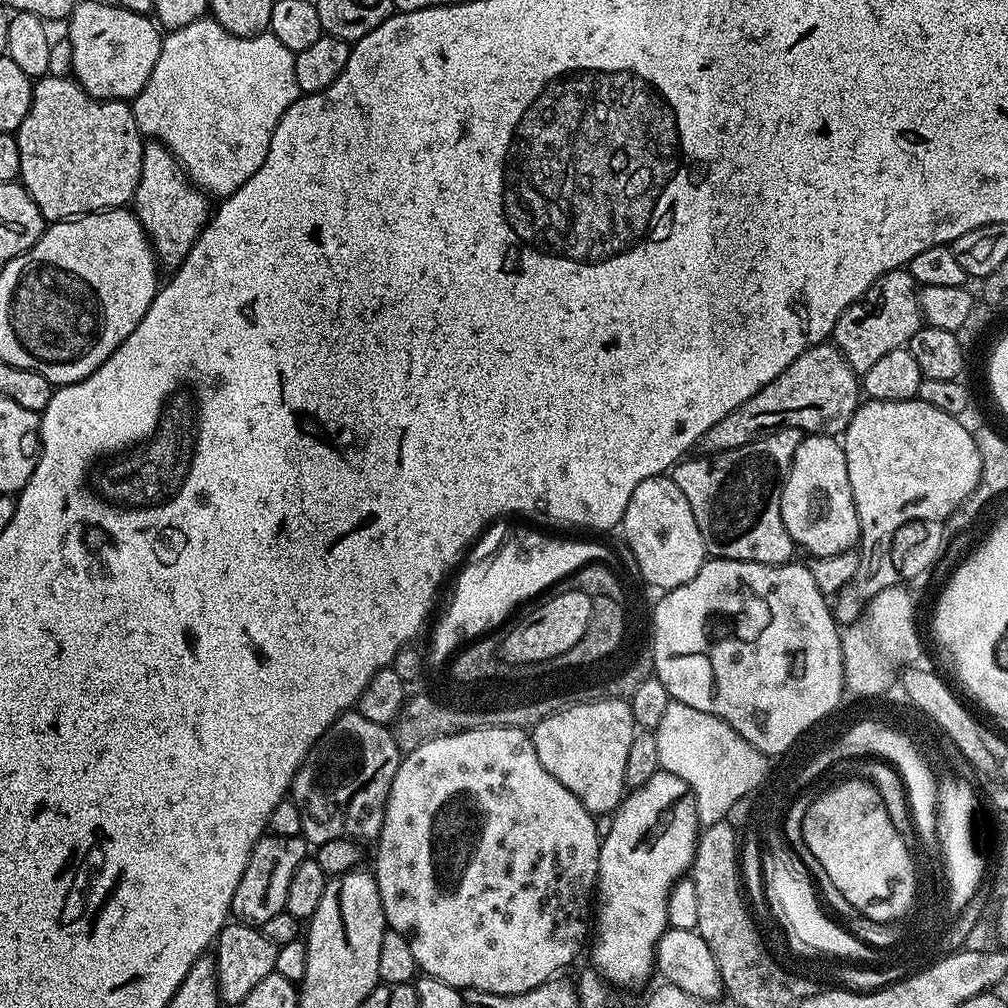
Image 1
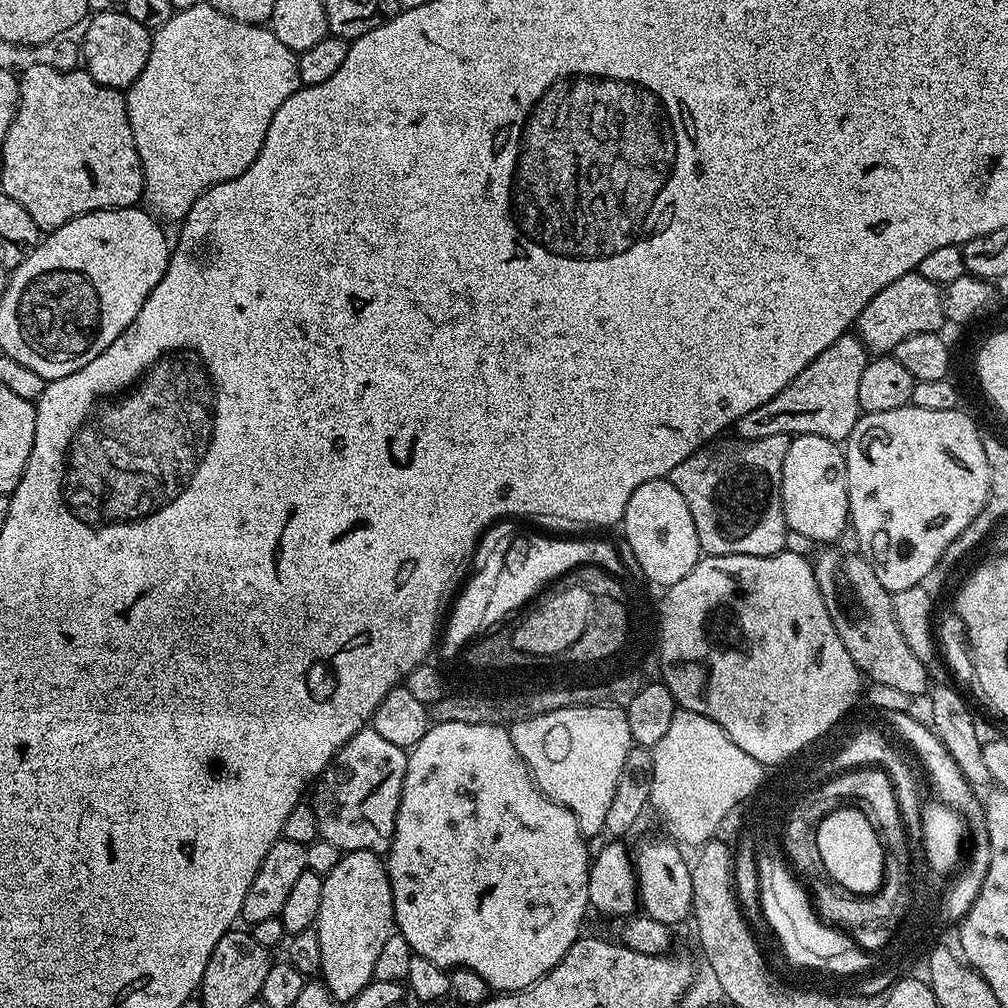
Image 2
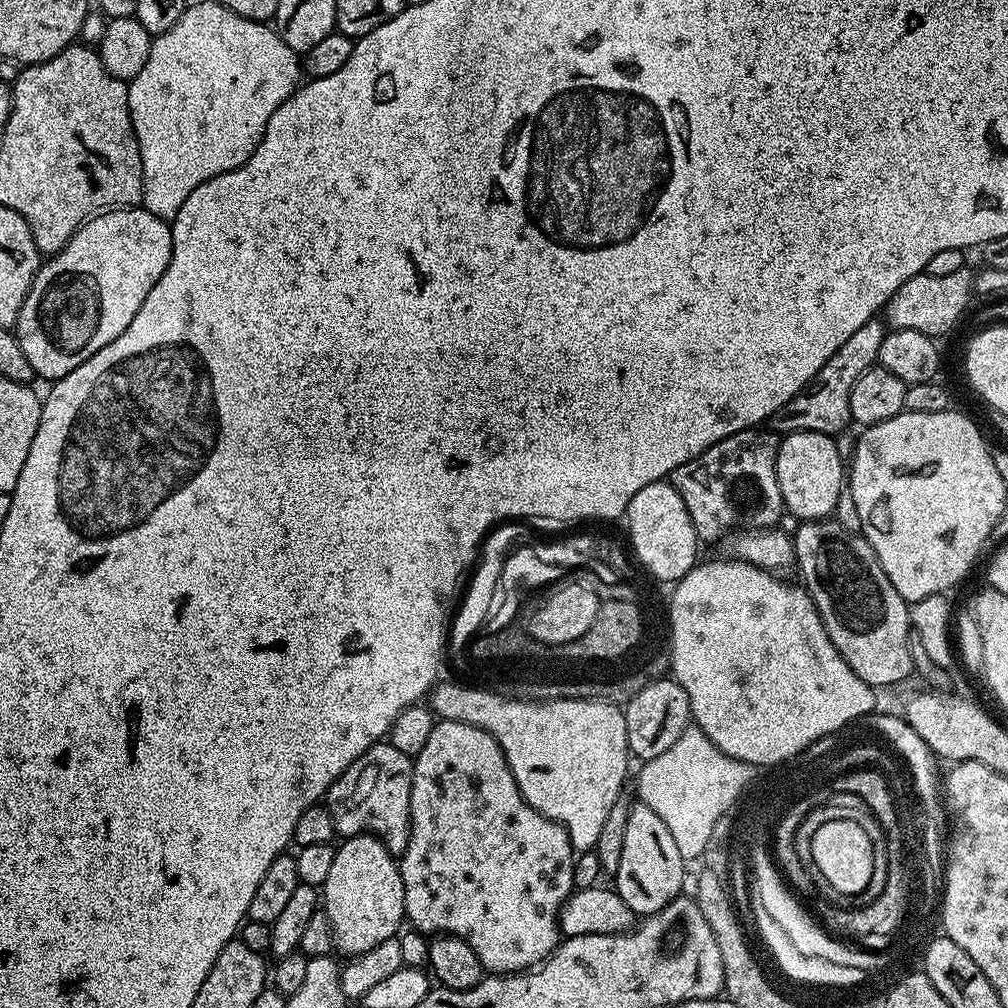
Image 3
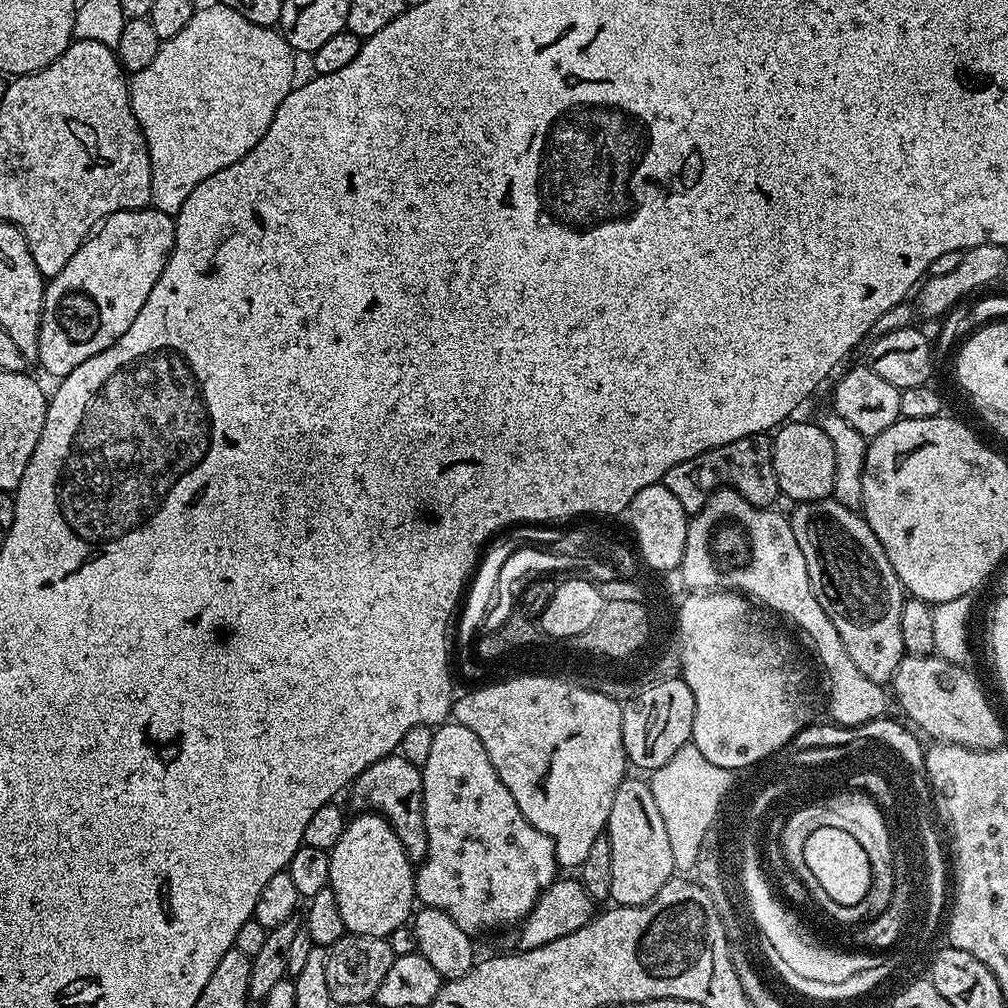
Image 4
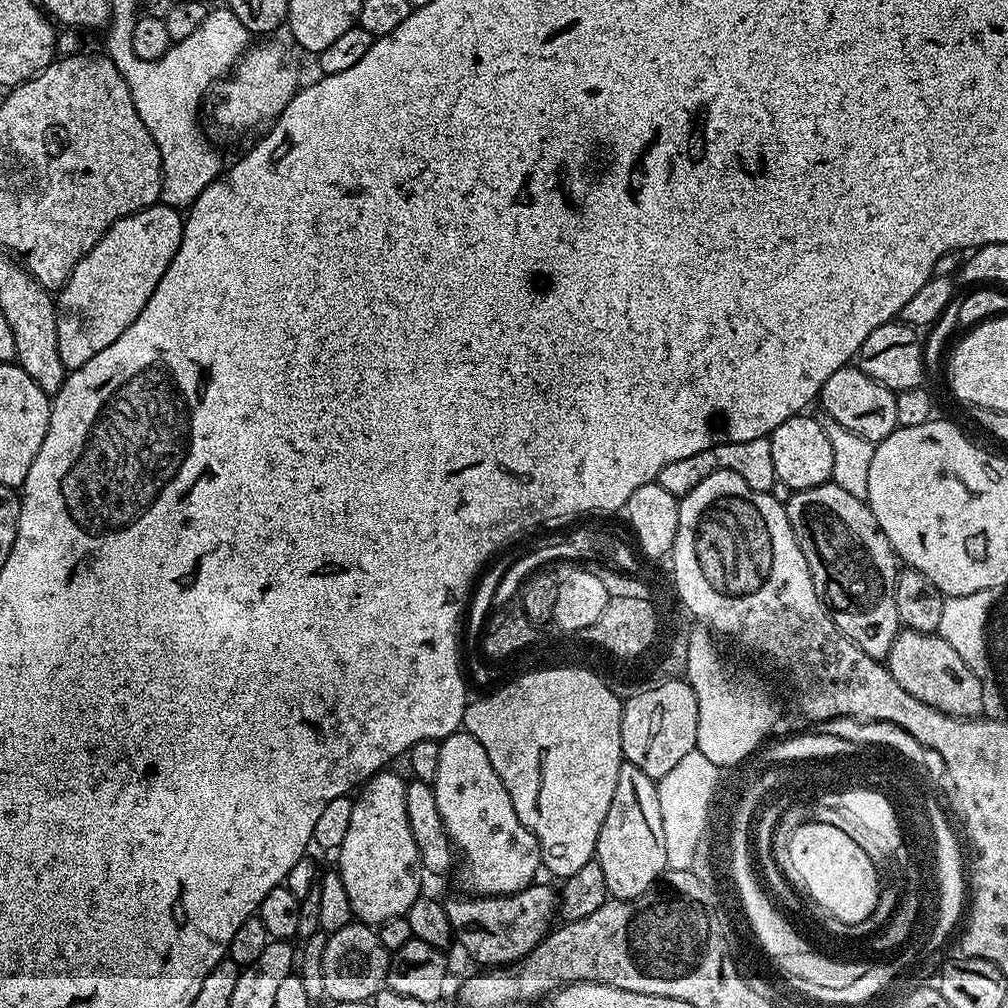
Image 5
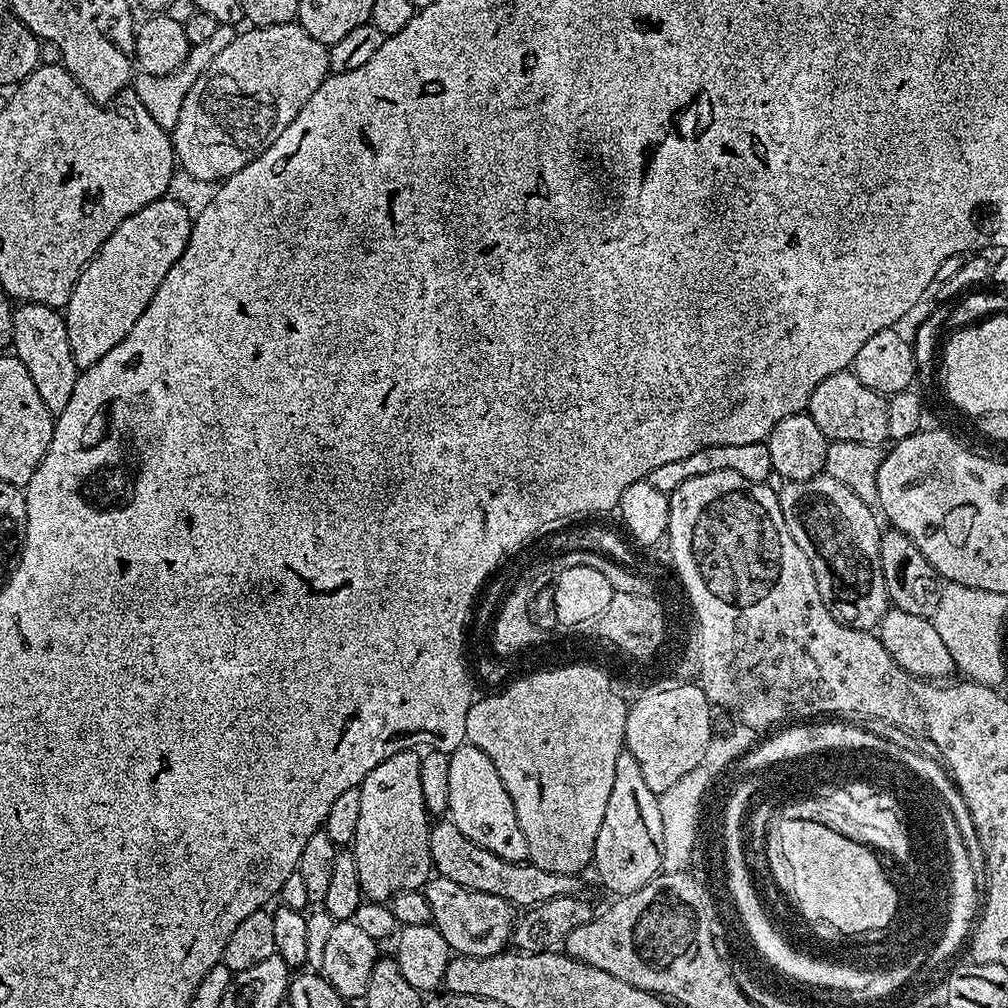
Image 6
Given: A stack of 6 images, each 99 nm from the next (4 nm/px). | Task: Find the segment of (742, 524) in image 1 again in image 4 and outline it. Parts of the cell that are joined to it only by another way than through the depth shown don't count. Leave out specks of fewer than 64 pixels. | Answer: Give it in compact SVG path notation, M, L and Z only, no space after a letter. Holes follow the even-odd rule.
M764 434L738 438L734 442L725 444L720 443L714 450L686 458L686 462L670 466L662 482L666 490L670 490L670 494L674 494L678 502L682 502L682 510L689 514L702 510L708 497L719 487L734 489L738 494L742 494L742 498L746 498L746 502L759 508L775 505L776 496L781 495L774 474L772 442Z

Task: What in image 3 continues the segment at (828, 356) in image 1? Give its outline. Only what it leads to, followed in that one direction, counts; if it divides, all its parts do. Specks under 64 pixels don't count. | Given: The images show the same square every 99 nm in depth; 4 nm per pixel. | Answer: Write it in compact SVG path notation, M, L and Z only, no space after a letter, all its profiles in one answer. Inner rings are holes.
M880 318L866 322L862 330L854 330L850 339L834 350L832 357L824 363L822 370L818 370L814 379L770 417L771 431L777 434L817 432L833 438L839 437L852 420L850 390L854 390L854 382L858 382L858 378L862 378L862 374L866 374L866 370L877 363L878 350L885 335L886 324Z

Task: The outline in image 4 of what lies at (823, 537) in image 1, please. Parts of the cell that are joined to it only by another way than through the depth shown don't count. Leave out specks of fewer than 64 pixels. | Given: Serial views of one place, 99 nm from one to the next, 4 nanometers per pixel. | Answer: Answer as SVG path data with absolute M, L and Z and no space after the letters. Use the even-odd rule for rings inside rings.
M785 423L775 429L771 437L774 474L781 493L796 502L805 500L827 500L834 486L834 446L830 438L822 434L819 423Z

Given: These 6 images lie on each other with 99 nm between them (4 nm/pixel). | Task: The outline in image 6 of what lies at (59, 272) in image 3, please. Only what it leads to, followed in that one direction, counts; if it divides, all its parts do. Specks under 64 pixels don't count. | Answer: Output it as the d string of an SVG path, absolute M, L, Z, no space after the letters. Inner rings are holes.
M168 199L150 202L150 206L126 218L82 270L62 312L77 369L94 366L102 354L114 350L114 346L134 330L134 322L138 322L142 310L150 306L154 290L162 278L166 278L170 266L182 258L182 250L186 250L192 233L194 216L178 201Z

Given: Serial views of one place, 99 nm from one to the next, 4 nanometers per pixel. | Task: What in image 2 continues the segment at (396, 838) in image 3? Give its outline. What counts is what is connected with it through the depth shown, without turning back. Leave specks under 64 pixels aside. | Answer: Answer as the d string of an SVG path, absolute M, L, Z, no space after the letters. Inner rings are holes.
M365 726L363 730L354 734L341 746L332 763L326 766L324 773L315 781L310 803L318 818L319 839L328 840L335 848L340 849L341 853L358 850L377 854L387 853L394 838L394 826L407 765L408 752L392 745L391 742L386 742L386 738L381 738L371 726Z

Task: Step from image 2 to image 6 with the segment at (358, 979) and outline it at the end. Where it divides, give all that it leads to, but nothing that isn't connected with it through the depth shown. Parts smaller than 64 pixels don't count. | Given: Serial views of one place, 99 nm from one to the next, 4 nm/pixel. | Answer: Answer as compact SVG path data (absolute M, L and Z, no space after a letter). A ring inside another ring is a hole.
M416 750L394 754L374 766L358 785L362 803L350 850L358 864L361 893L367 899L391 901L399 892L423 889L433 875L428 838L430 817L418 778L420 758L421 753Z

